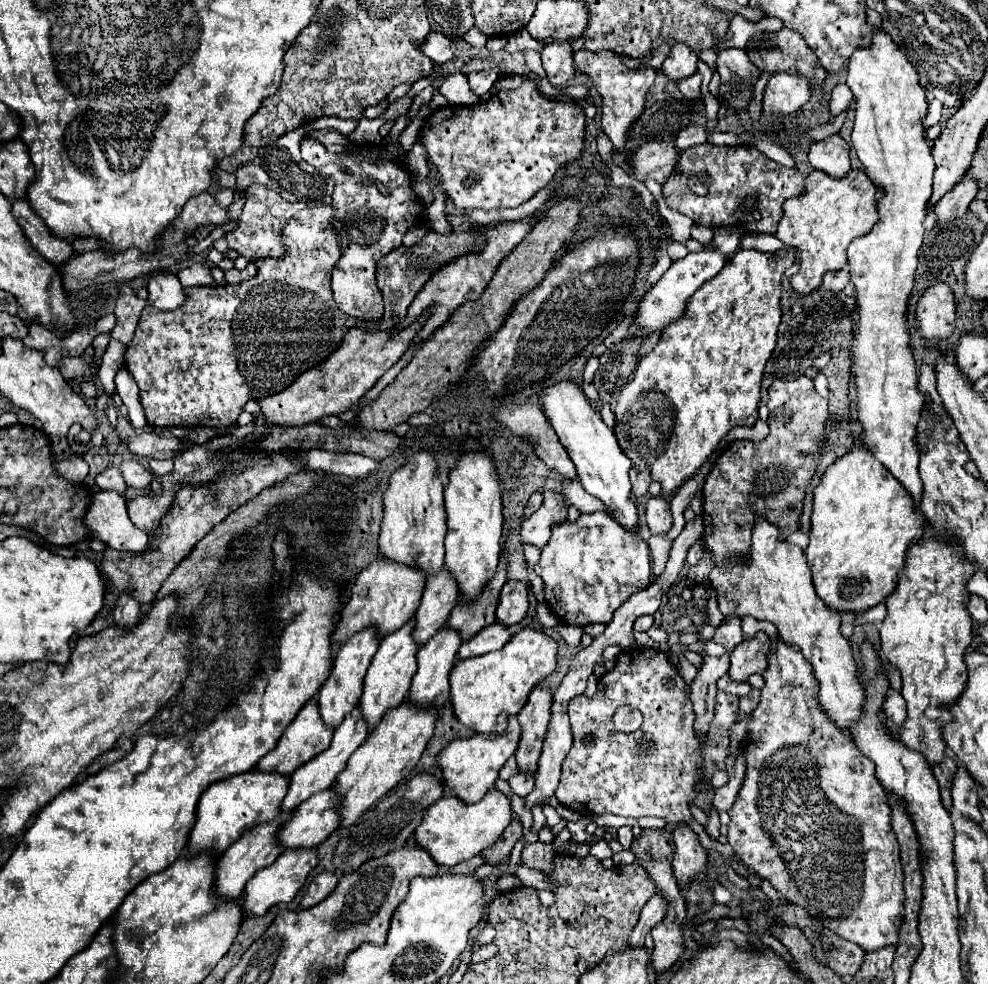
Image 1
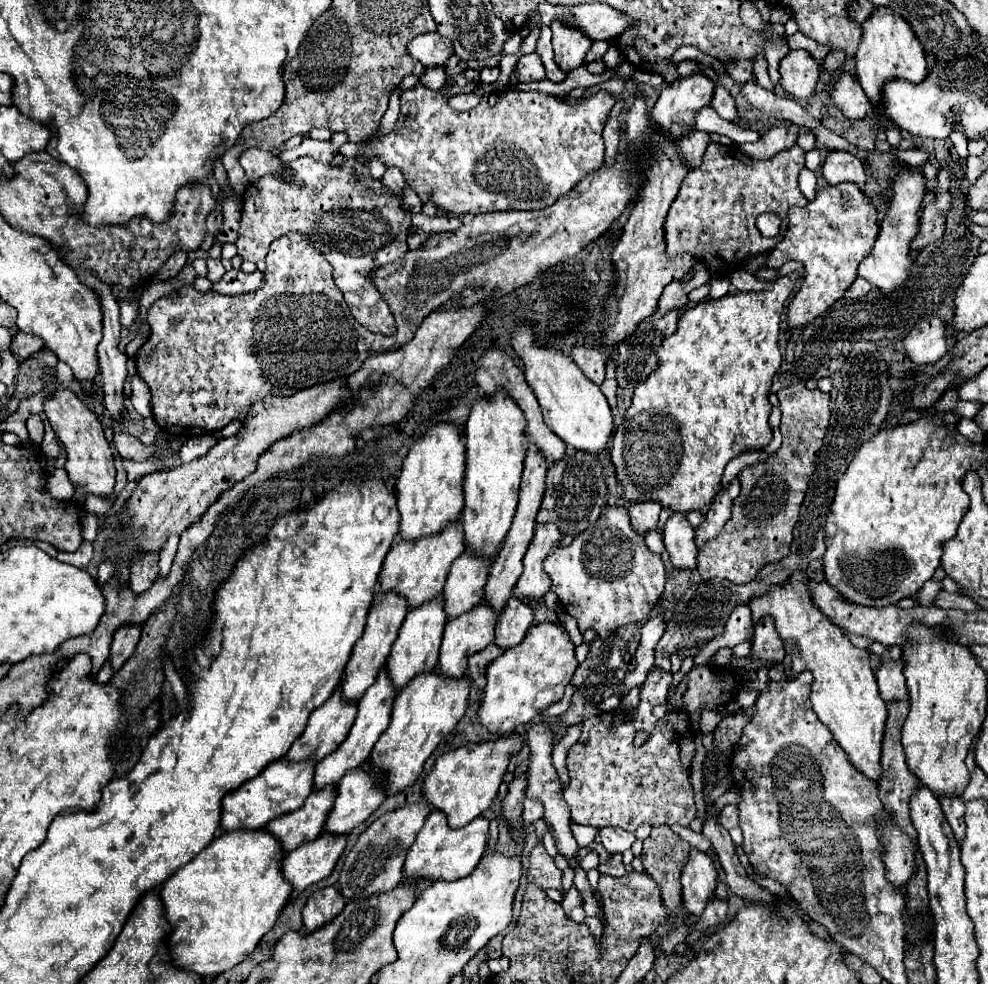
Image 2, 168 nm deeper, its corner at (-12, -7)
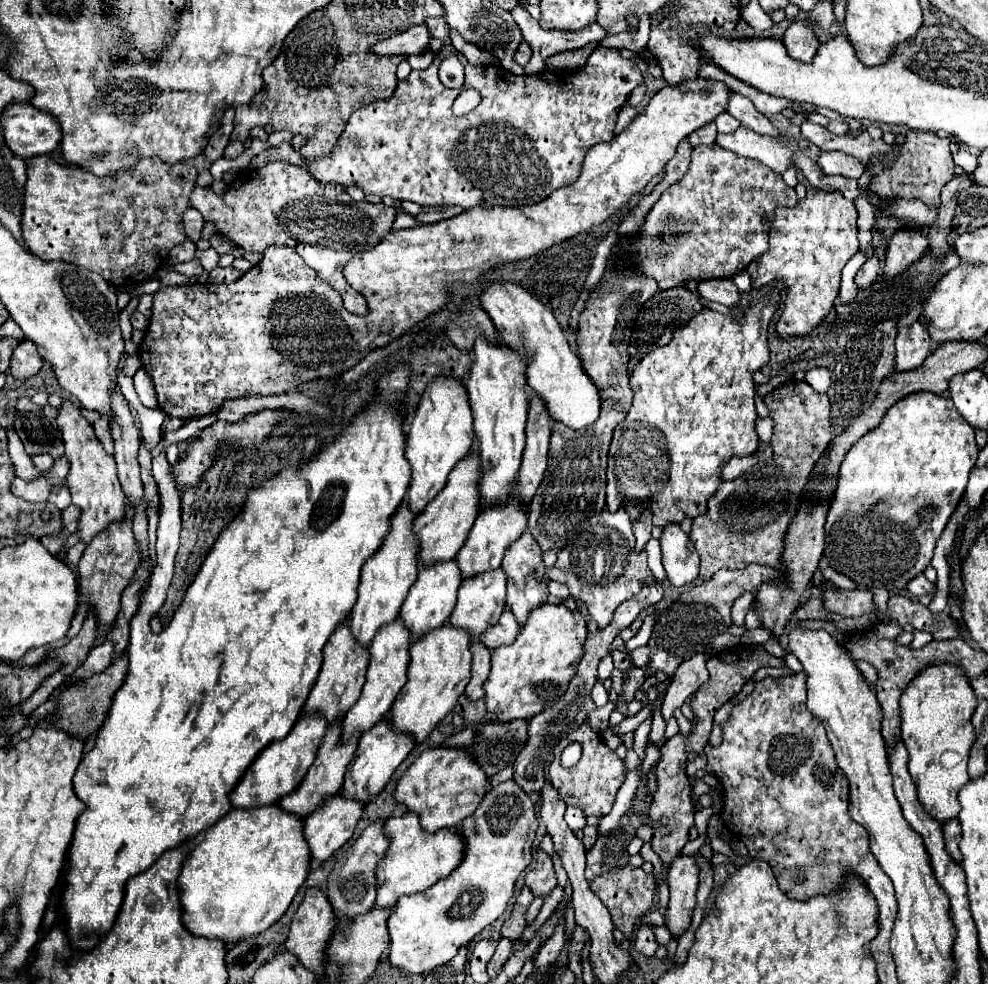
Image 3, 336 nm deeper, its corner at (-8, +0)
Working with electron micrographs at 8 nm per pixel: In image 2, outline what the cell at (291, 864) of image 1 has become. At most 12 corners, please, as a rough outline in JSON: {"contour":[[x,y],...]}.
{"contour":[[320,833],[288,853],[282,875],[294,891],[326,879],[346,835]]}

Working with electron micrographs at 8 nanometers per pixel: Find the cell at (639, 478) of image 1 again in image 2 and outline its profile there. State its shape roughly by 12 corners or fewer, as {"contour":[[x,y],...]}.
{"contour":[[634,501],[632,525],[640,533],[656,527],[662,505],[658,501]]}

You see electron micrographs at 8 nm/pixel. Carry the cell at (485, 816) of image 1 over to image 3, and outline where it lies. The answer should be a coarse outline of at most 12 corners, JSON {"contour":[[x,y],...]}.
{"contour":[[388,818],[374,906],[428,890],[464,856],[460,834]]}

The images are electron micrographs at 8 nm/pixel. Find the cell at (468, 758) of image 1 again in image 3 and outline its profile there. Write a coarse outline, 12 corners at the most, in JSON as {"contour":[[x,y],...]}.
{"contour":[[422,752],[394,800],[426,832],[456,828],[486,794],[466,752]]}

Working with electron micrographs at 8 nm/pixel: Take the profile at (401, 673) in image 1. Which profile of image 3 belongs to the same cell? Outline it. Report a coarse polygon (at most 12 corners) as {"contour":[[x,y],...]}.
{"contour":[[454,560],[422,568],[400,618],[412,638],[442,626],[462,584]]}

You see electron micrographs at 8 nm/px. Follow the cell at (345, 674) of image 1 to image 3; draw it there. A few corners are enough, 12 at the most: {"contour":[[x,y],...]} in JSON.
{"contour":[[408,500],[364,562],[350,612],[368,646],[418,576]]}

